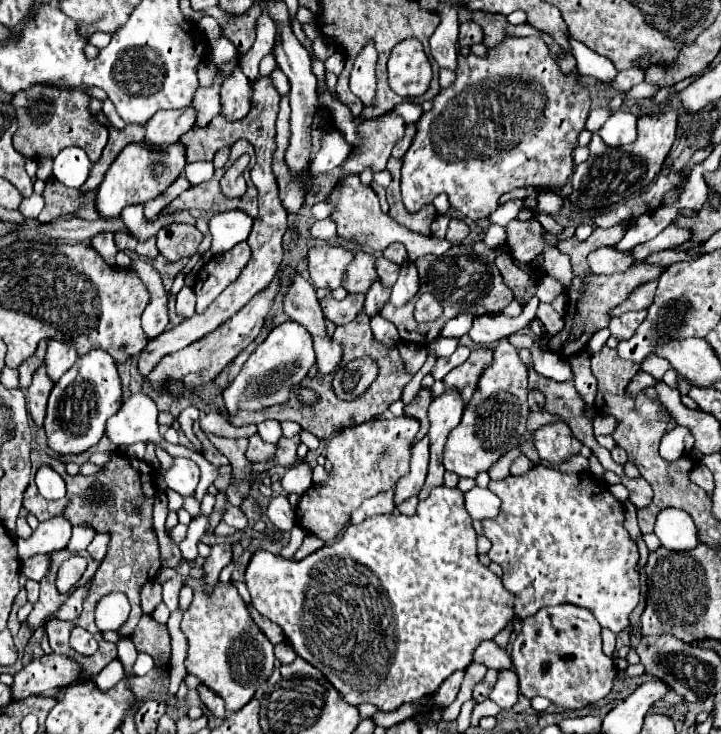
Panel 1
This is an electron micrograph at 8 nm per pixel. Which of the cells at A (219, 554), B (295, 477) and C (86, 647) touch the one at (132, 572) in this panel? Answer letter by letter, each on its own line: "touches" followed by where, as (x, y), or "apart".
A: apart
B: apart
C: touches (91, 634)

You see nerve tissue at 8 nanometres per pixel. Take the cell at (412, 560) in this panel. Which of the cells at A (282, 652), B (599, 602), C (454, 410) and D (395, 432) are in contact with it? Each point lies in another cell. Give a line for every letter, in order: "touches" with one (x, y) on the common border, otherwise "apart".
A: touches (291, 646)
B: touches (511, 592)
C: touches (431, 491)
D: touches (339, 537)

